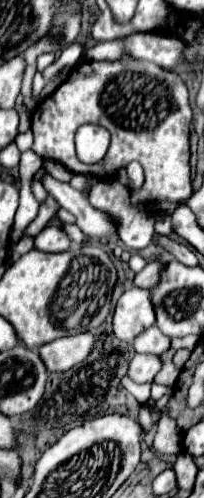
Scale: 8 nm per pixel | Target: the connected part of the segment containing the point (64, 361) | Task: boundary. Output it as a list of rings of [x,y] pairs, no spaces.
[[[79,333],[71,337],[55,339],[39,349],[39,355],[47,367],[47,371],[67,371],[73,365],[81,363],[93,347],[93,333]]]

